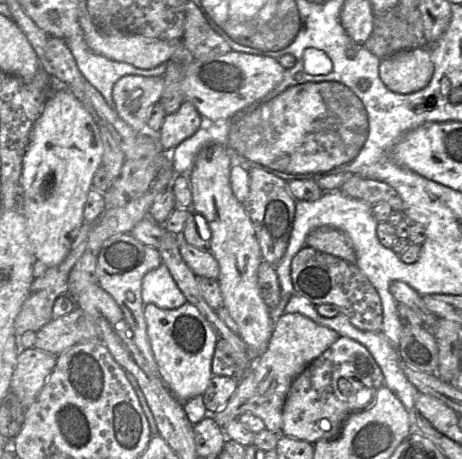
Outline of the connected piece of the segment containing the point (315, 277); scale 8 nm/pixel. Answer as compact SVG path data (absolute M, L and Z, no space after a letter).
M304 246L292 259L291 277L295 295L306 298L314 306L336 305L340 311L339 314L344 315L353 326L362 331L382 331L383 307L381 298L357 264Z

